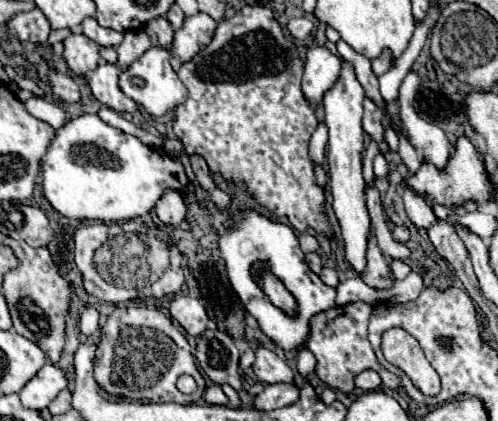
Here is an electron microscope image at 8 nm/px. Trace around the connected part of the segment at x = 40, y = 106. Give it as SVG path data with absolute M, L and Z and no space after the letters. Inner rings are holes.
M30 97L26 101L22 101L22 105L26 107L26 111L46 123L50 123L54 129L60 129L64 123L64 111L56 105L56 103L48 103L40 97Z

